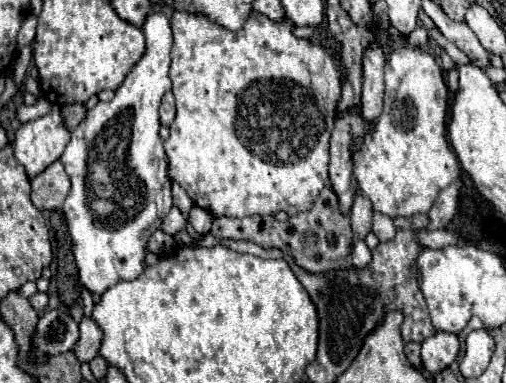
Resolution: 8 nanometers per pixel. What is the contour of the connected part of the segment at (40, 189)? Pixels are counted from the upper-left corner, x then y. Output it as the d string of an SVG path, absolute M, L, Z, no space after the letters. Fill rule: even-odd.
M60 161L32 179L32 203L38 209L60 209L70 193L70 179Z

